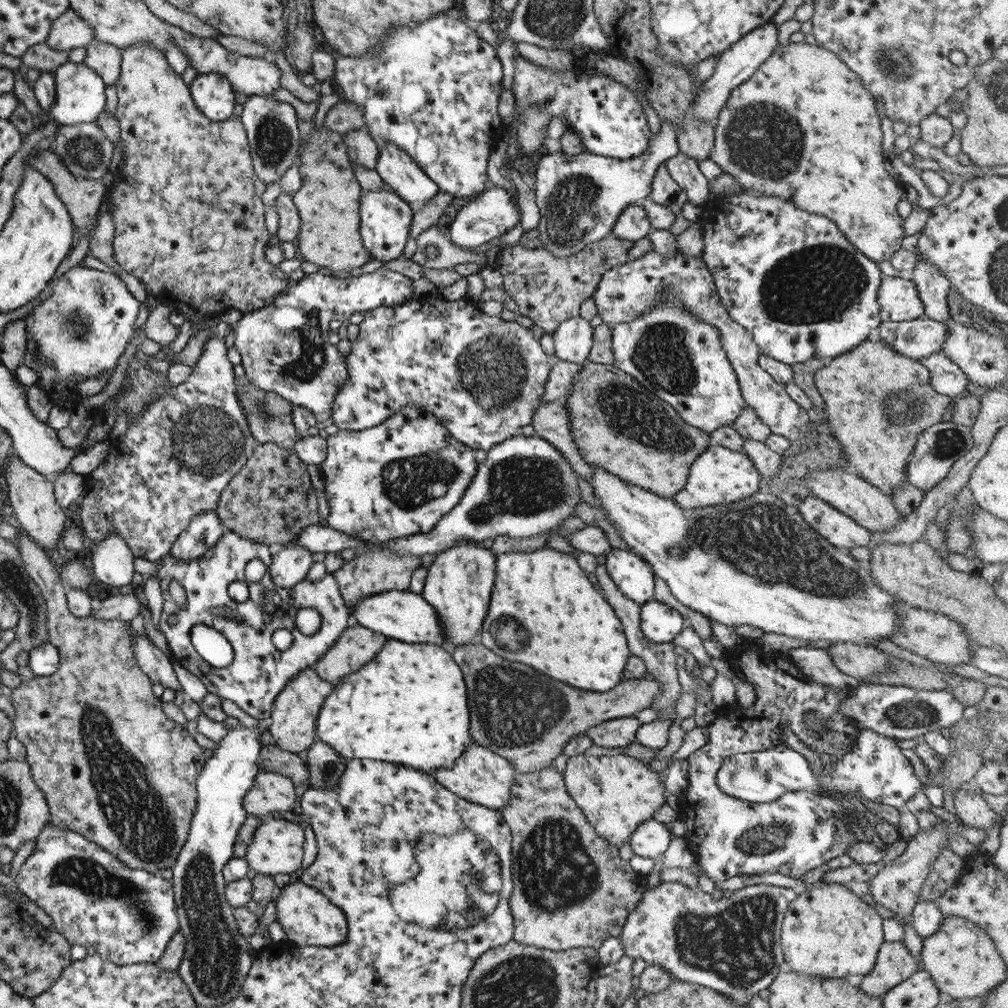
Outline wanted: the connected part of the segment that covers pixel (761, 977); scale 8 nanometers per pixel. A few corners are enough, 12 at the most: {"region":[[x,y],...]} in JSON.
{"region":[[647,888],[624,955],[748,1006],[797,894]]}

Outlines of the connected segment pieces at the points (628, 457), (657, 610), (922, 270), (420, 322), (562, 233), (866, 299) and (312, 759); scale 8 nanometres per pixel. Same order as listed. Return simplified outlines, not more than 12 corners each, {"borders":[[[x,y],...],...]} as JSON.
{"borders":[[[612,365],[566,397],[587,465],[671,499],[711,443]],[[640,605],[639,628],[653,644],[671,642],[683,618],[669,606]],[[921,254],[909,275],[923,317],[939,323],[950,313],[949,280]],[[477,304],[362,313],[327,423],[403,405],[473,450],[531,424],[555,358]],[[661,119],[629,159],[543,156],[537,238],[563,258],[609,235],[679,152]],[[739,190],[699,218],[759,355],[879,327],[880,270],[823,215]],[[319,739],[305,750],[308,788],[335,787],[345,764]]]}

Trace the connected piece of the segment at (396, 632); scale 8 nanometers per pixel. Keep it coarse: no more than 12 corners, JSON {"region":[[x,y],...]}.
{"region":[[420,594],[362,598],[350,616],[387,639],[446,647]]}

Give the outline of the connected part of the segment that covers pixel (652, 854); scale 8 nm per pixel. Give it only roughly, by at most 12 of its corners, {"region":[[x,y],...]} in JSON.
{"region":[[650,819],[636,826],[628,844],[640,861],[666,852],[665,824]]}

